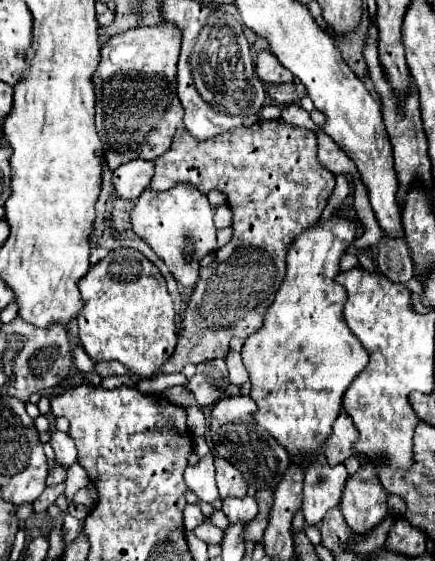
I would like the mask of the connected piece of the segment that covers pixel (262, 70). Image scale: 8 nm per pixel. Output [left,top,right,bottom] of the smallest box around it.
[256,50,294,84]

